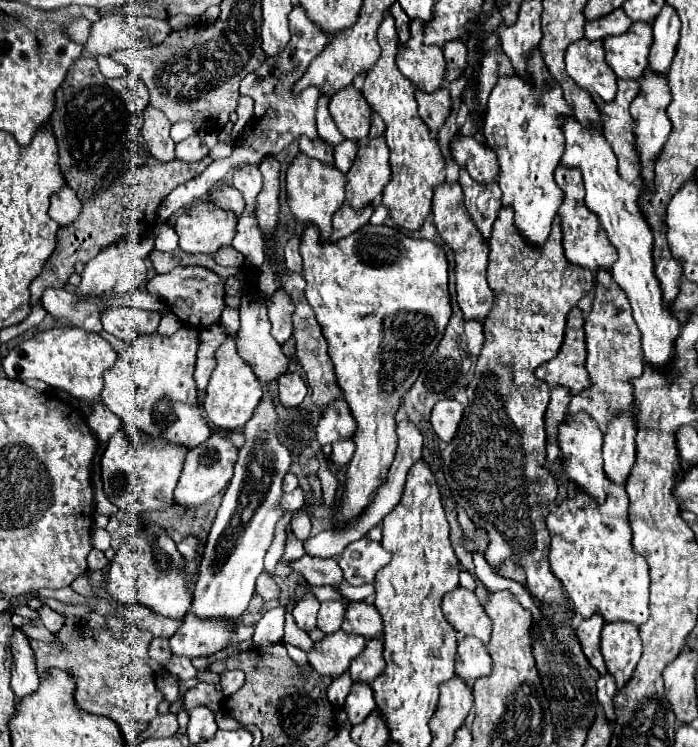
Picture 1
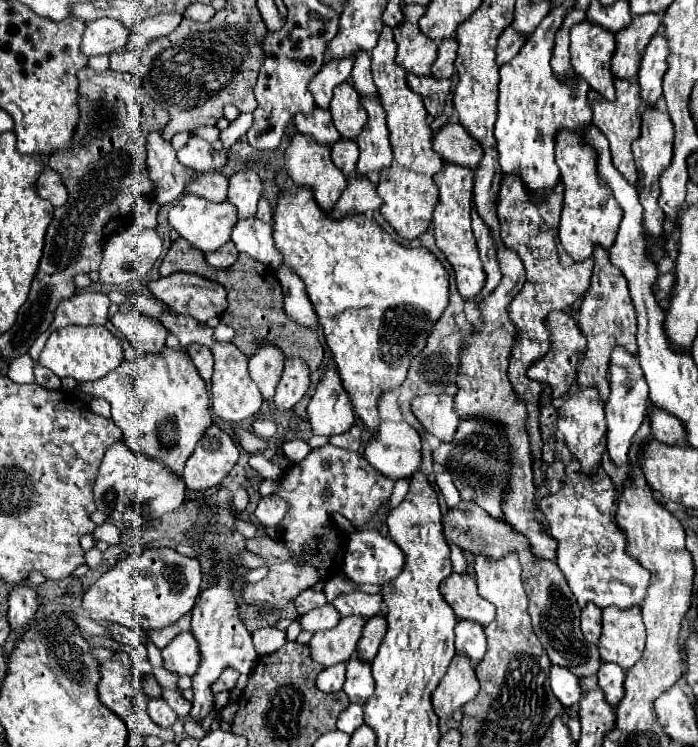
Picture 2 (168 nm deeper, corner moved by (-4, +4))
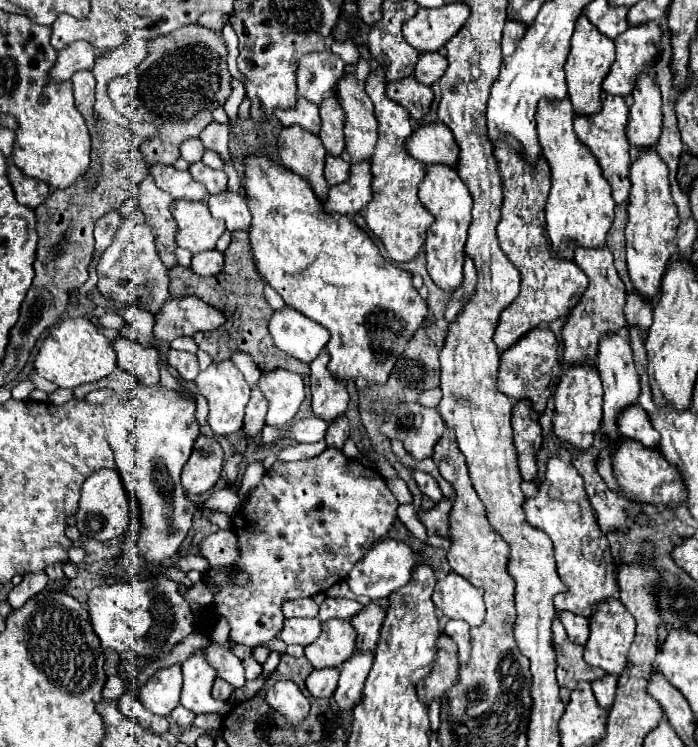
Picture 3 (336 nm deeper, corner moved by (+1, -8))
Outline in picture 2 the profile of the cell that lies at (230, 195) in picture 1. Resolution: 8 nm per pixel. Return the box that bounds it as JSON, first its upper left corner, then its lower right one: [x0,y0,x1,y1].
[185,172,227,202]

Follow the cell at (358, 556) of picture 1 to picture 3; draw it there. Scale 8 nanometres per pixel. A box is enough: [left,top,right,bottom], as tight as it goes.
[348,540,422,600]

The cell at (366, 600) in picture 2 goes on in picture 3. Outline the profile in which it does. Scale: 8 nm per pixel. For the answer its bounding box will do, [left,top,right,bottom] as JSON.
[318,598,364,622]

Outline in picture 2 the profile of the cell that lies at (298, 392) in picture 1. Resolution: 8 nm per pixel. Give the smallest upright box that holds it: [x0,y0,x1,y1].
[273,358,309,412]

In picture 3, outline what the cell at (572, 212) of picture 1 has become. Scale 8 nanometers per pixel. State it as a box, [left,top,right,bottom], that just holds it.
[538,100,616,260]

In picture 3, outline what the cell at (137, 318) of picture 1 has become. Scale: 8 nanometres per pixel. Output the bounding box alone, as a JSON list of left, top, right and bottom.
[112,336,160,386]

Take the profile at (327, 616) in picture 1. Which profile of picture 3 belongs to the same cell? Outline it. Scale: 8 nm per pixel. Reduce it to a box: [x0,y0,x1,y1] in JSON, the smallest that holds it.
[280,618,322,646]

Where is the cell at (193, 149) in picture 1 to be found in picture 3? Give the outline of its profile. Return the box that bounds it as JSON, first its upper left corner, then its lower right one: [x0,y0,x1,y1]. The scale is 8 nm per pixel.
[190,162,228,194]

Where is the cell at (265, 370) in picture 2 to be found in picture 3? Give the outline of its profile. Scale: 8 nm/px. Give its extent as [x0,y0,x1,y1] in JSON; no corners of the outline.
[242,384,268,438]

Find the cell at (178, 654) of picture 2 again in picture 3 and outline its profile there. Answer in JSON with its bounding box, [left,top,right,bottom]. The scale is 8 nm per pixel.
[140,664,182,716]

